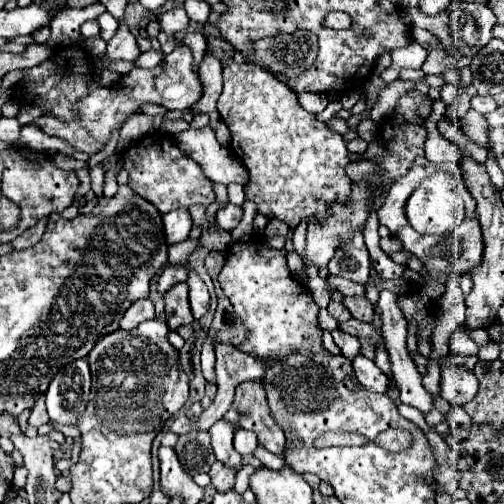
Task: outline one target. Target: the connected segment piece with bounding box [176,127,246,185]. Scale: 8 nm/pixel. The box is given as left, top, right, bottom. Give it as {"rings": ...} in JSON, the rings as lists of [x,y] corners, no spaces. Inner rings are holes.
{"rings":[[[212,127],[182,131],[180,135],[176,135],[176,143],[188,157],[192,157],[200,165],[200,169],[212,183],[246,183],[244,163],[238,163],[230,149],[218,145]]]}

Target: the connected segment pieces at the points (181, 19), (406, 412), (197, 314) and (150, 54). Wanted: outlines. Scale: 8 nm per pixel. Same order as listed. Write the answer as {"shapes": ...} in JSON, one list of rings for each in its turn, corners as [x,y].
{"shapes":[[[[174,7],[170,11],[164,11],[158,15],[158,23],[160,23],[160,29],[166,33],[166,35],[174,35],[178,31],[184,31],[188,27],[188,15],[184,11],[184,7]]],[[[404,403],[398,405],[398,411],[404,418],[416,423],[425,435],[427,434],[429,426],[426,423],[424,414],[420,413],[416,408],[410,407]]],[[[188,271],[188,287],[190,287],[190,307],[192,307],[192,313],[194,313],[194,319],[200,319],[208,307],[210,307],[210,293],[208,293],[208,287],[204,285],[204,281],[194,273],[194,271]]],[[[146,51],[146,53],[142,53],[134,63],[136,63],[136,67],[149,69],[154,68],[156,65],[162,65],[164,63],[164,53],[156,53],[156,51]]]]}

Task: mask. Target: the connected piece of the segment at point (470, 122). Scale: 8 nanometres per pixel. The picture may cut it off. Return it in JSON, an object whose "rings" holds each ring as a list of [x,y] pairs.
{"rings":[[[468,109],[468,113],[462,117],[462,129],[464,133],[478,145],[478,147],[486,147],[488,151],[490,147],[490,137],[486,131],[486,119],[480,113],[474,113],[472,109]]]}

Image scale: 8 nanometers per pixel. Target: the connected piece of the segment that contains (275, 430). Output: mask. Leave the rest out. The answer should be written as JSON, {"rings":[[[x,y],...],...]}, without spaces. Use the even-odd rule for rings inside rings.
{"rings":[[[262,381],[240,383],[236,387],[232,407],[240,415],[240,427],[246,431],[254,431],[262,447],[280,455],[280,451],[284,449],[284,431],[268,411],[266,391]]]}

